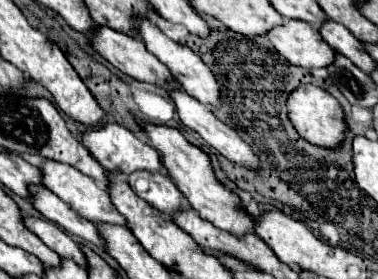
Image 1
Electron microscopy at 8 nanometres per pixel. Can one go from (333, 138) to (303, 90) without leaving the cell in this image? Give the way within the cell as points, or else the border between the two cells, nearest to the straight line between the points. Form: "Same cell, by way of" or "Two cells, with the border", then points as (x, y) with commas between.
Same cell, by way of (319, 112)

